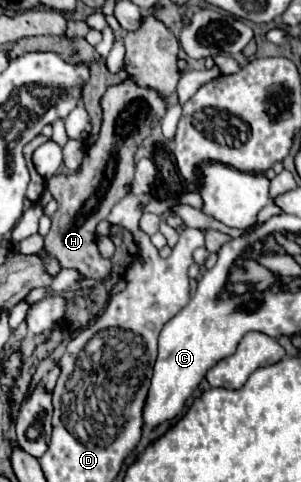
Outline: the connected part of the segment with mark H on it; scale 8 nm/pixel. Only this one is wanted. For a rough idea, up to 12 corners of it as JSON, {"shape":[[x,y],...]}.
{"shape":[[128,78],[106,90],[78,174],[54,174],[44,250],[96,282],[96,224],[130,192],[134,152],[164,116]]}

